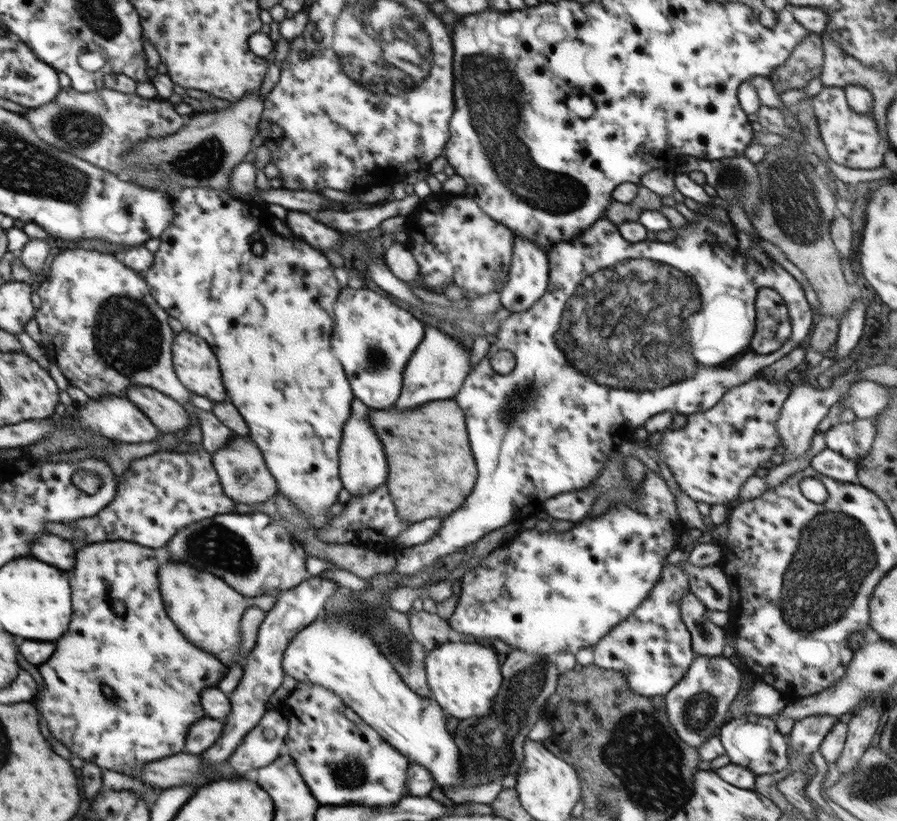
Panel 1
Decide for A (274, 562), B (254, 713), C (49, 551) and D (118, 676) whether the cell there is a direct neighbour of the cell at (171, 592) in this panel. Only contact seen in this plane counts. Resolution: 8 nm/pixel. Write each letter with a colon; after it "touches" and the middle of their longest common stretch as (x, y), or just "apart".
A: touches (222, 580)
B: touches (274, 602)
C: apart
D: touches (178, 627)

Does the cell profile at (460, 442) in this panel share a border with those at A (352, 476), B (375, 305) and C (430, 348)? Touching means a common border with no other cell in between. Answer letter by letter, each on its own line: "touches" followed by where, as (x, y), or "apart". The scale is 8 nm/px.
A: touches (381, 445)
B: touches (377, 408)
C: touches (422, 404)

